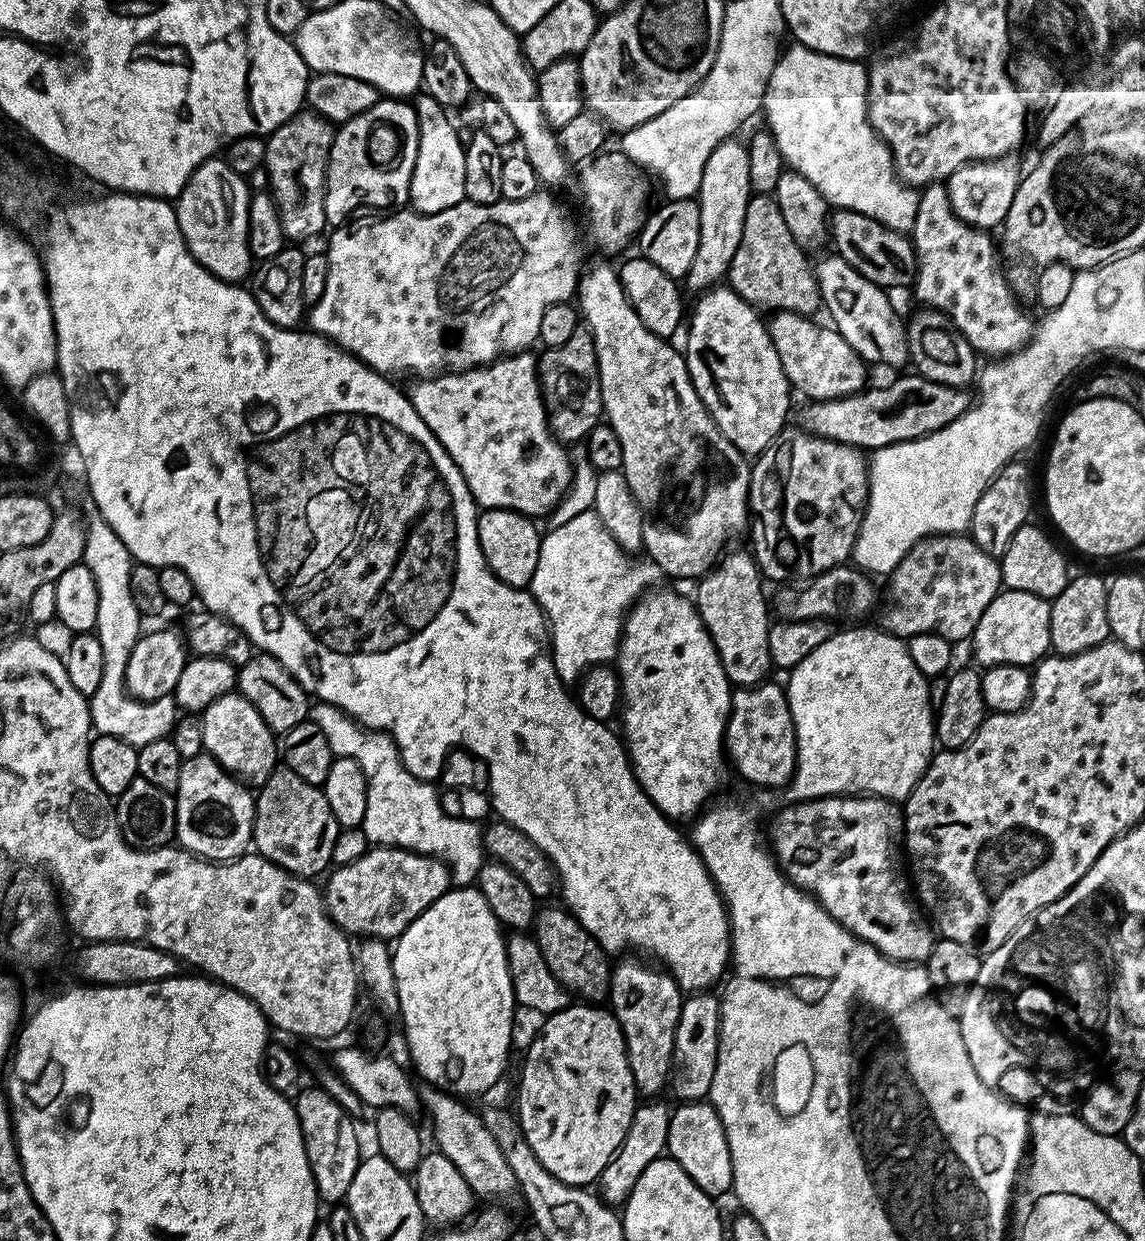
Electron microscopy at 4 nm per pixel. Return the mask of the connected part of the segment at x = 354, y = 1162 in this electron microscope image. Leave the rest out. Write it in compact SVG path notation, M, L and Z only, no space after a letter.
M313 1086L313 1088L301 1087L299 1094L294 1099L294 1103L296 1105L296 1113L298 1114L298 1122L302 1126L306 1158L310 1162L310 1170L314 1174L314 1186L316 1187L317 1197L321 1201L343 1201L350 1190L350 1182L354 1182L354 1170L358 1170L362 1159L360 1140L356 1137L355 1126L352 1125L355 1124L353 1117L348 1116L346 1110L342 1110L342 1106L338 1106L338 1102L334 1102L332 1095L329 1092L325 1092L319 1086Z

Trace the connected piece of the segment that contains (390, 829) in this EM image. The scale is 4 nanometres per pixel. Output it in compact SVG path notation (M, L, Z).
M313 703L310 708L310 718L318 730L322 730L326 742L330 742L333 757L350 758L362 766L362 774L366 774L366 818L363 830L369 845L385 848L406 848L410 852L419 852L421 856L436 856L448 865L452 873L451 883L456 886L472 886L476 884L476 876L486 862L484 850L484 833L481 825L475 820L450 818L440 805L440 793L427 780L414 778L400 757L395 742L387 732L375 732L373 728L365 728L363 724L352 719L333 704Z

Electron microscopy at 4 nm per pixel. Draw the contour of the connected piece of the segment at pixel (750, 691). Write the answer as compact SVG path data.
M773 682L751 688L737 687L732 693L732 712L724 731L727 759L744 780L764 788L783 789L796 772L796 727L790 714L788 693Z

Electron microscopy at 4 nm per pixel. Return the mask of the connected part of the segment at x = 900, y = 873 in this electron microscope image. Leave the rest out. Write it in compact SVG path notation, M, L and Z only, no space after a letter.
M849 794L847 796L823 796L822 798L818 798L817 800L801 800L799 802L792 802L787 805L789 808L784 808L781 810L780 813L777 814L776 817L772 820L772 844L770 840L770 851L780 869L781 872L784 873L785 876L788 877L789 880L792 881L793 884L797 884L799 888L803 892L808 893L809 896L813 896L815 900L827 910L828 913L831 914L832 917L835 918L841 926L847 930L847 932L853 932L854 935L860 940L864 940L867 944L873 944L877 950L882 953L884 956L890 957L891 960L895 960L897 962L924 962L927 961L928 955L932 952L932 945L934 943L934 928L933 925L930 923L929 917L925 915L922 911L921 905L917 903L914 899L914 892L913 889L910 887L910 876L909 873L906 871L906 860L905 857L902 855L902 812L899 807L893 801L884 800L880 796L870 796L867 794Z

